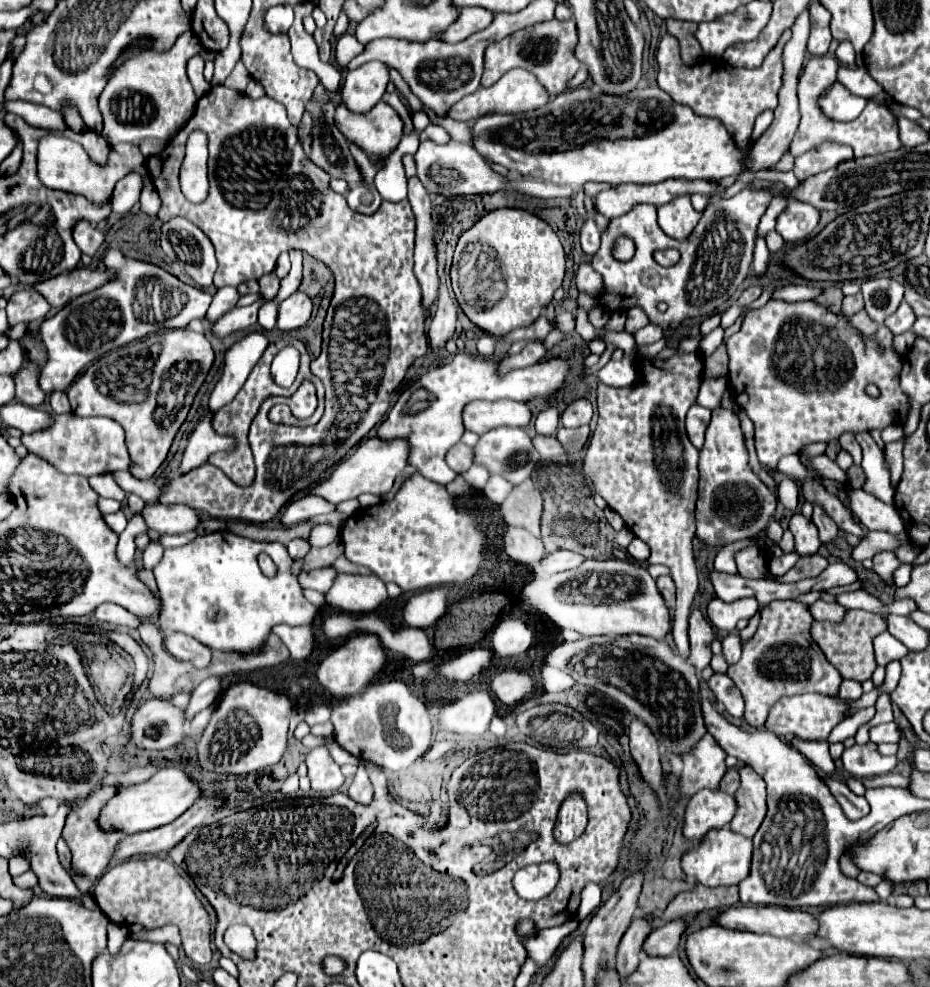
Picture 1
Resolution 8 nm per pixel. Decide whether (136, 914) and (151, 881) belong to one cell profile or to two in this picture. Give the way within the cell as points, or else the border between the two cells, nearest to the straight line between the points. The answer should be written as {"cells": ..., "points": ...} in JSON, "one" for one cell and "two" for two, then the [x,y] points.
{"cells":"one","points":[[136,895]]}

